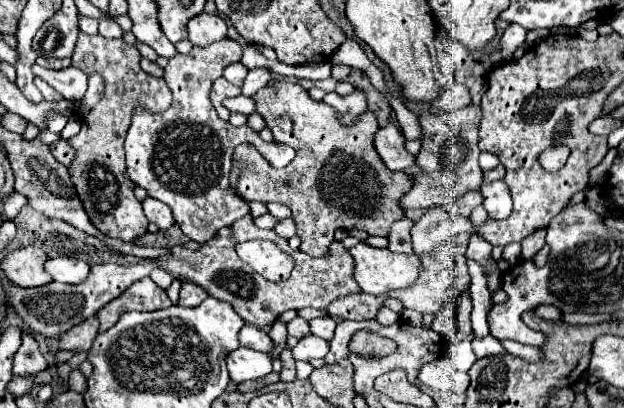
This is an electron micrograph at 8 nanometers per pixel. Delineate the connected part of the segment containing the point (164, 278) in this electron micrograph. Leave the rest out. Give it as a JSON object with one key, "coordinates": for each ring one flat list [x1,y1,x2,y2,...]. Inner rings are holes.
{"coordinates":[[154,269,150,274,150,278,157,285,159,285,159,287,165,290,171,285,173,281,172,275,163,271,162,269]]}

